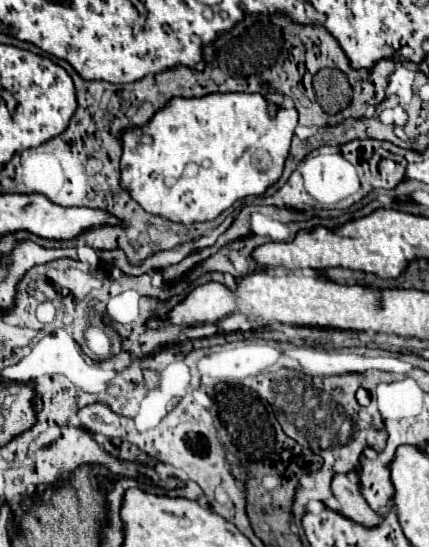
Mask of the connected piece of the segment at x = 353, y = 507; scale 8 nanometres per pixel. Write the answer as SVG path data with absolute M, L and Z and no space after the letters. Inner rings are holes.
M339 474L333 478L333 496L341 504L343 514L361 526L377 526L379 516L369 508L365 498L361 498L361 482L357 482L357 474L353 478Z

